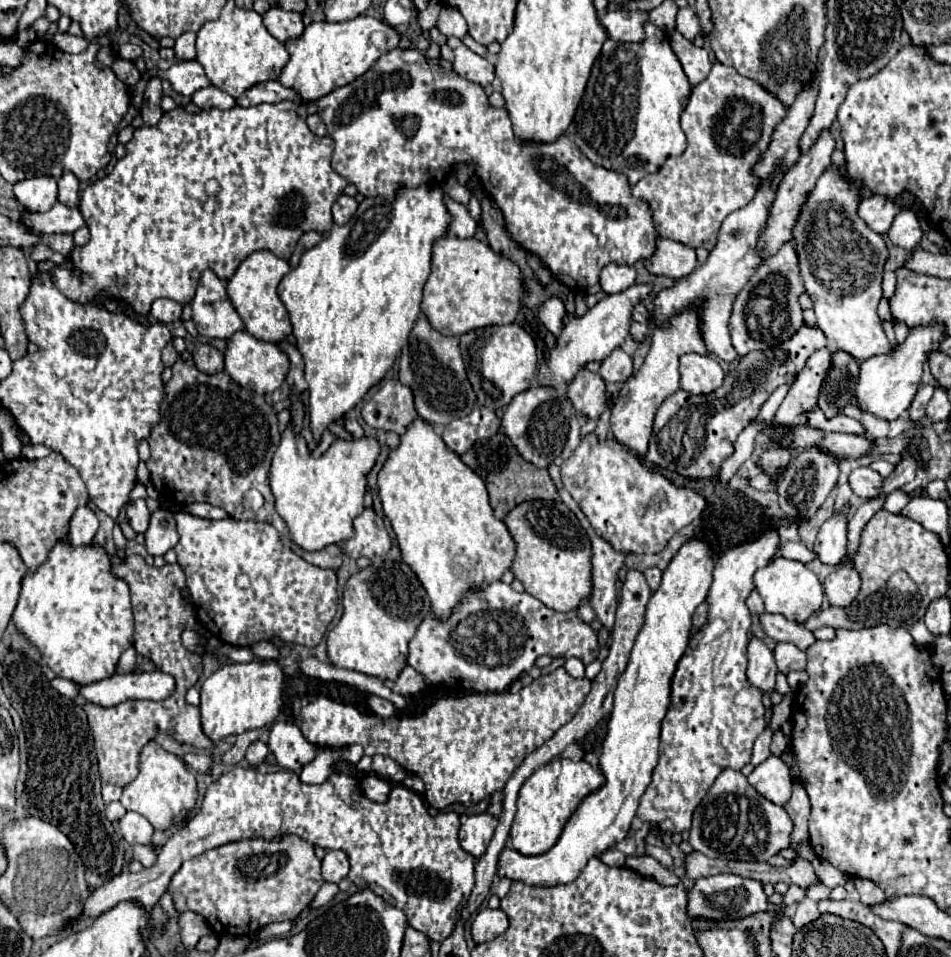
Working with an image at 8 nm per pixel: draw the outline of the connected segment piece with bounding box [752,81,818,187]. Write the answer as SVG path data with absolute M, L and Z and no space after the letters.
M812 81L798 97L796 103L788 109L784 121L776 127L774 131L774 139L768 147L768 151L762 155L760 163L754 167L754 175L758 175L760 179L770 177L772 185L778 187L780 183L780 175L772 175L774 173L774 163L778 159L784 161L784 167L792 167L796 163L796 159L800 157L798 153L798 141L804 133L804 129L808 127L810 115L814 111L814 101L816 101L816 81Z

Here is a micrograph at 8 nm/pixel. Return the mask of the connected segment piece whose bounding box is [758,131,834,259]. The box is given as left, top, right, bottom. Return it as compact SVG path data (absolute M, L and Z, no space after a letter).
M824 131L822 137L816 141L816 145L798 159L798 163L784 175L780 187L778 187L778 195L776 201L772 203L770 209L770 217L768 217L768 225L760 237L758 247L762 249L762 257L770 257L774 255L780 245L784 241L792 239L792 227L796 227L796 219L800 215L800 207L804 205L804 195L808 195L808 191L812 191L812 187L816 187L816 179L820 177L820 171L826 171L826 167L830 165L830 155L834 151L834 139L830 135L830 131Z

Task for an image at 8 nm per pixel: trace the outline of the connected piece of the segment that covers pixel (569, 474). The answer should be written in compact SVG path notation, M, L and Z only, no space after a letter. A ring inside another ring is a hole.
M590 433L582 439L580 447L560 465L562 483L564 489L574 497L574 501L580 505L584 515L588 517L594 531L612 543L614 551L620 551L622 555L628 553L660 553L666 543L672 539L676 531L690 525L706 507L706 501L700 493L688 487L678 487L670 479L666 479L662 473L652 471L646 463L642 463L642 457L634 455L630 449L624 449L616 439L600 441L596 433ZM644 507L646 515L638 517L638 509Z

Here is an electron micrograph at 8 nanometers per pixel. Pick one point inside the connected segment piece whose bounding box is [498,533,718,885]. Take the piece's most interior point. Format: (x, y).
(629, 754)

